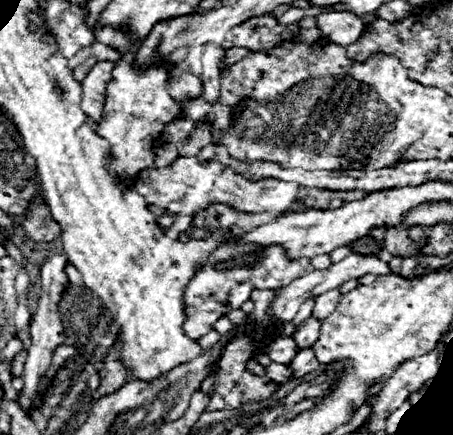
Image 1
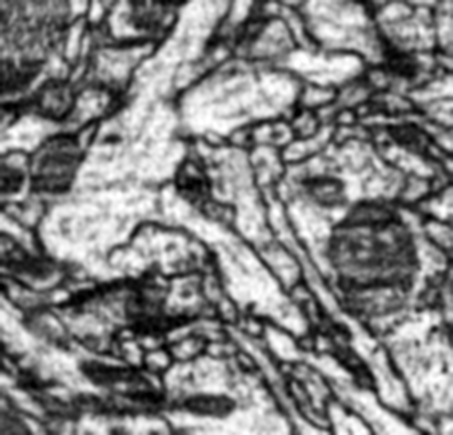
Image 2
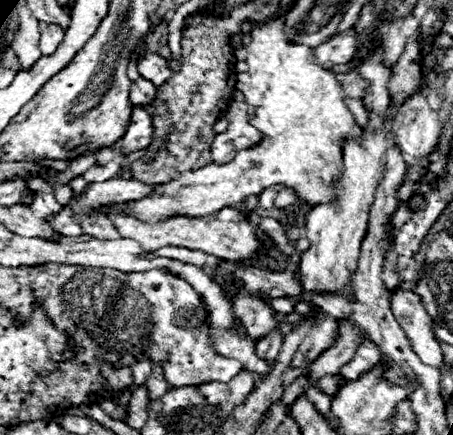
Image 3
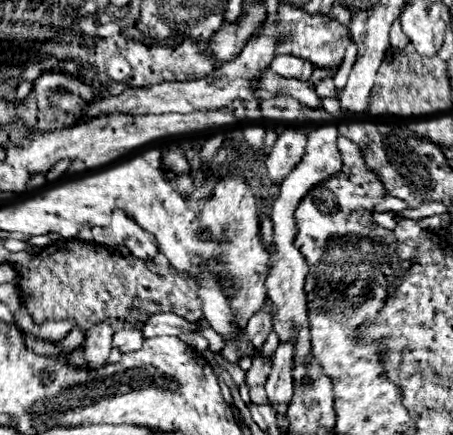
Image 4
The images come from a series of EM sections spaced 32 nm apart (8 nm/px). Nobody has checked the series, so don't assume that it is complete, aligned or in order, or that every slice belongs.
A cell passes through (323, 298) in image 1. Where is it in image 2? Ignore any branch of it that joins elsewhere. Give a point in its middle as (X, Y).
(224, 349)

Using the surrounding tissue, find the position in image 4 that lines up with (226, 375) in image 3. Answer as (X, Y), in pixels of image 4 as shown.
(353, 147)

